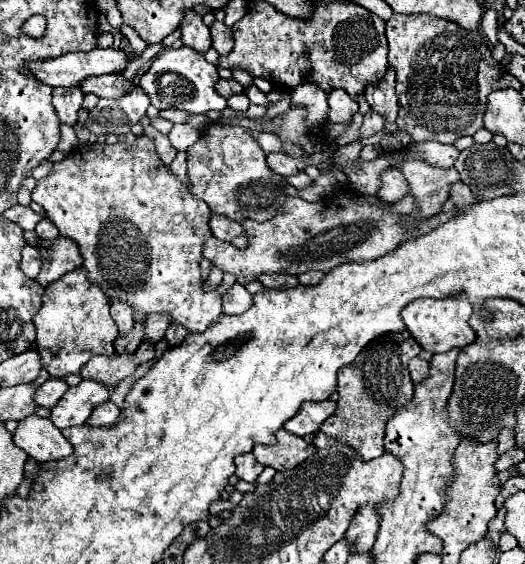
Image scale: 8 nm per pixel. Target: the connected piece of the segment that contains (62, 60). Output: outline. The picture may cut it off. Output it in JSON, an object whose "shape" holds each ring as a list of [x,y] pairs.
{"shape":[[[92,49],[88,53],[66,53],[52,59],[28,63],[28,71],[50,87],[76,87],[86,77],[118,73],[128,65],[128,57],[114,49]]]}

